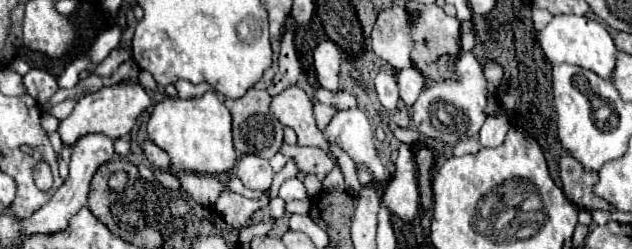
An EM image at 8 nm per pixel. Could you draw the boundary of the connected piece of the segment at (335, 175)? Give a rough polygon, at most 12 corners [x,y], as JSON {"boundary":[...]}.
{"boundary":[[334,169],[322,181],[324,191],[344,191],[344,177]]}

